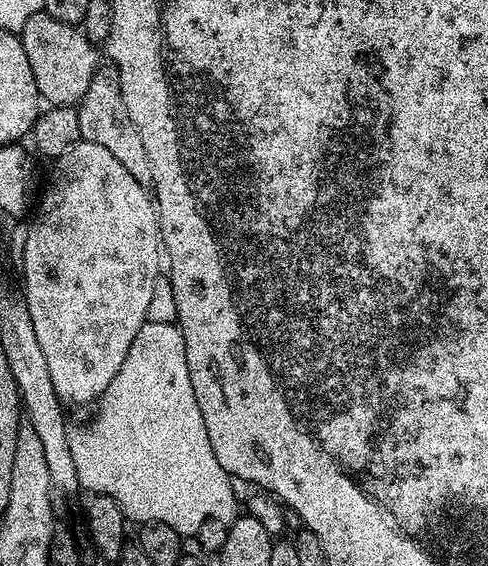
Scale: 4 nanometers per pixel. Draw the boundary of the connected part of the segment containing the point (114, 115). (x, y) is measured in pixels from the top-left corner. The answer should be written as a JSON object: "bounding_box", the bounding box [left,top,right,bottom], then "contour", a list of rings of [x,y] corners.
{"bounding_box":[77,64,152,188],"contour":[[[108,64],[101,65],[92,75],[84,97],[80,99],[77,109],[80,138],[86,142],[102,144],[106,152],[111,152],[118,164],[138,180],[145,188],[152,185],[152,173],[146,152],[142,148],[142,136],[138,136],[138,128],[134,128],[134,120],[130,120],[130,112],[126,112],[126,104],[122,104],[120,91],[120,75]]]}

